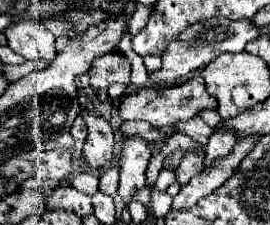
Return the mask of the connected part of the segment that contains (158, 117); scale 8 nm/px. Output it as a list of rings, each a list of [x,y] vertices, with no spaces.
[[[191,77],[189,81],[185,81],[183,85],[177,87],[169,87],[169,89],[153,89],[153,87],[141,87],[135,95],[127,95],[121,105],[119,105],[119,115],[125,121],[131,119],[141,119],[151,123],[153,127],[165,127],[165,125],[173,125],[179,121],[189,121],[193,117],[197,117],[203,109],[217,109],[217,101],[215,97],[211,97],[205,91],[205,81],[203,77]]]

